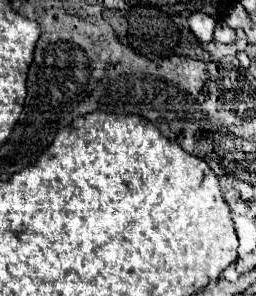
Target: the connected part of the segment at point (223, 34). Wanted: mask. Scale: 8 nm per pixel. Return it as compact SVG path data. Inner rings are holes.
M217 24L215 26L215 42L223 42L229 44L235 40L235 30L229 28L227 24Z

